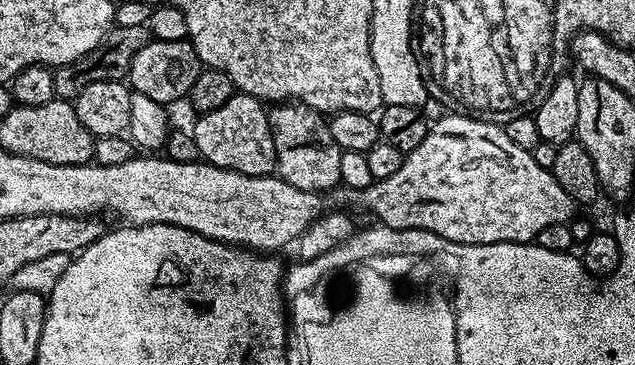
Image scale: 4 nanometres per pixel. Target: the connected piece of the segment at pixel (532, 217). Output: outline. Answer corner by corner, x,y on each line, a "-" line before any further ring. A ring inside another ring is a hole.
445,113
438,123
432,124
431,130
427,137
423,137
423,141
413,151
408,152
403,161
403,165
399,165
396,173
391,173
391,177
374,181
370,187
362,191
356,191
344,185
338,185
328,192
327,199
333,202
332,206
337,209
349,209
352,203
361,202
371,214
374,220
380,221
386,227
393,227
397,231
403,229
419,229
420,231
430,231
439,237
443,237
447,241
455,241
463,245
491,245
492,243
531,243
537,238
537,234
542,229
547,229
547,225
555,225
556,223
569,223
574,218
575,204
572,197
563,189
563,185
559,185
559,181
555,181
552,170
550,168
539,165
535,162
533,152
519,149
519,145
515,145
515,141
511,141
511,137
507,137
504,126
489,122
488,119
474,119
471,115
463,115
460,113

